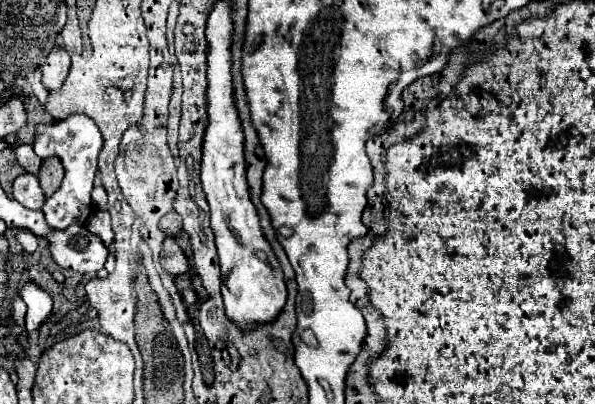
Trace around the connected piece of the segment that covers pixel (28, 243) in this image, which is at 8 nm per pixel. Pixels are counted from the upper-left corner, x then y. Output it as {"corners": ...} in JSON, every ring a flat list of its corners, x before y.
{"corners":[[29,230,19,232,19,234,17,234,17,240,21,242,21,246,23,246,25,252,35,252,35,250,37,250,37,236,31,234]]}

